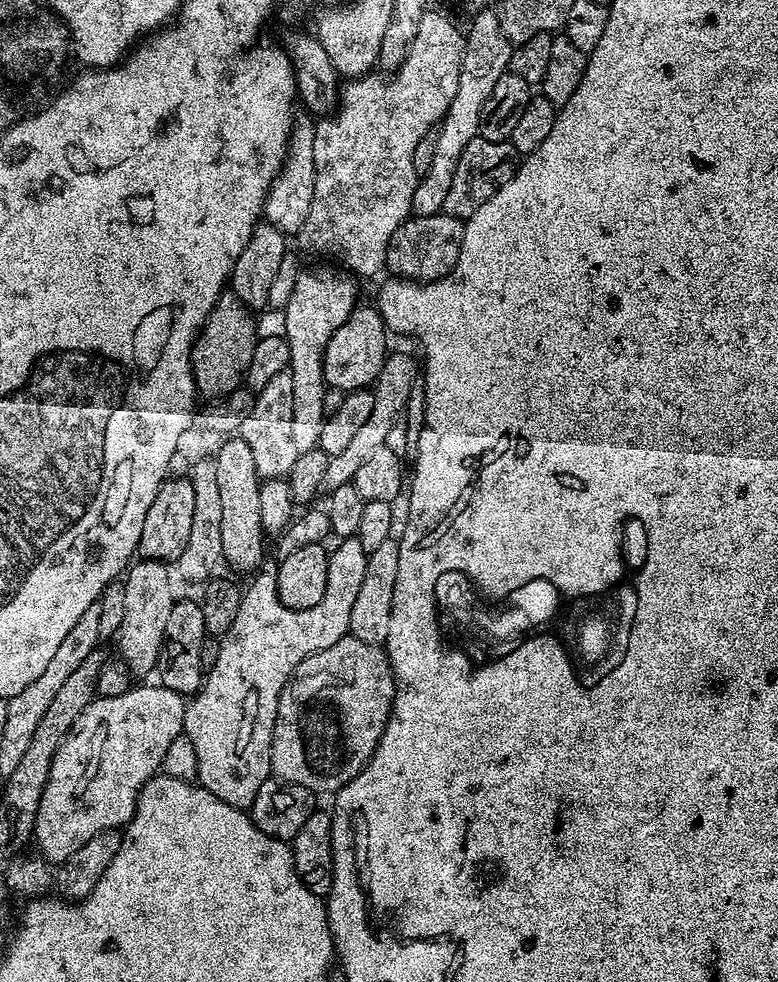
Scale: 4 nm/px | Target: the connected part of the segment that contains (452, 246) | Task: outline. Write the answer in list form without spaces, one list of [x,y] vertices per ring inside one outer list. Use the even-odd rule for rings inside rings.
[[[443,210],[429,216],[413,214],[394,230],[394,234],[390,234],[384,268],[392,271],[389,273],[396,278],[417,282],[440,280],[458,262],[463,237],[464,221],[447,216]]]

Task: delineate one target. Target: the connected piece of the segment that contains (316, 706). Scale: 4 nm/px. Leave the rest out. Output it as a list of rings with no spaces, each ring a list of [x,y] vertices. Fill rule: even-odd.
[[[349,634],[334,646],[310,654],[296,667],[278,698],[278,714],[272,731],[272,776],[306,786],[313,794],[335,794],[368,764],[384,733],[395,696],[392,663],[381,645],[358,642],[358,638]]]

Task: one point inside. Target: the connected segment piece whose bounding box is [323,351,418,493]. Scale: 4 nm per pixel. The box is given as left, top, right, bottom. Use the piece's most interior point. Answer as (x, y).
(399, 374)

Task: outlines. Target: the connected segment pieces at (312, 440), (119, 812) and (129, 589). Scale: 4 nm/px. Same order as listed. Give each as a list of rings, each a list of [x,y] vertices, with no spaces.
[[[316,266],[303,269],[290,301],[282,310],[284,337],[290,348],[288,371],[293,383],[293,443],[300,454],[319,447],[324,417],[324,394],[328,387],[324,376],[324,354],[326,343],[334,331],[346,322],[356,307],[357,281],[351,273],[338,266]]]
[[[153,682],[145,688],[129,687],[126,694],[111,701],[110,708],[116,720],[96,720],[97,705],[86,706],[86,710],[78,714],[74,726],[70,726],[62,746],[58,746],[50,762],[50,778],[46,778],[46,790],[42,790],[42,798],[38,802],[34,833],[35,847],[40,847],[37,848],[39,855],[49,865],[65,864],[70,854],[74,854],[74,850],[82,850],[94,834],[127,826],[136,813],[136,803],[145,782],[163,769],[170,742],[182,735],[182,697],[159,683]]]
[[[141,559],[133,563],[123,577],[126,603],[122,626],[118,633],[118,641],[120,640],[118,656],[128,663],[129,673],[133,677],[153,675],[156,672],[156,659],[160,656],[160,647],[164,645],[166,622],[170,619],[170,610],[174,603],[168,568],[167,563],[159,560]]]

